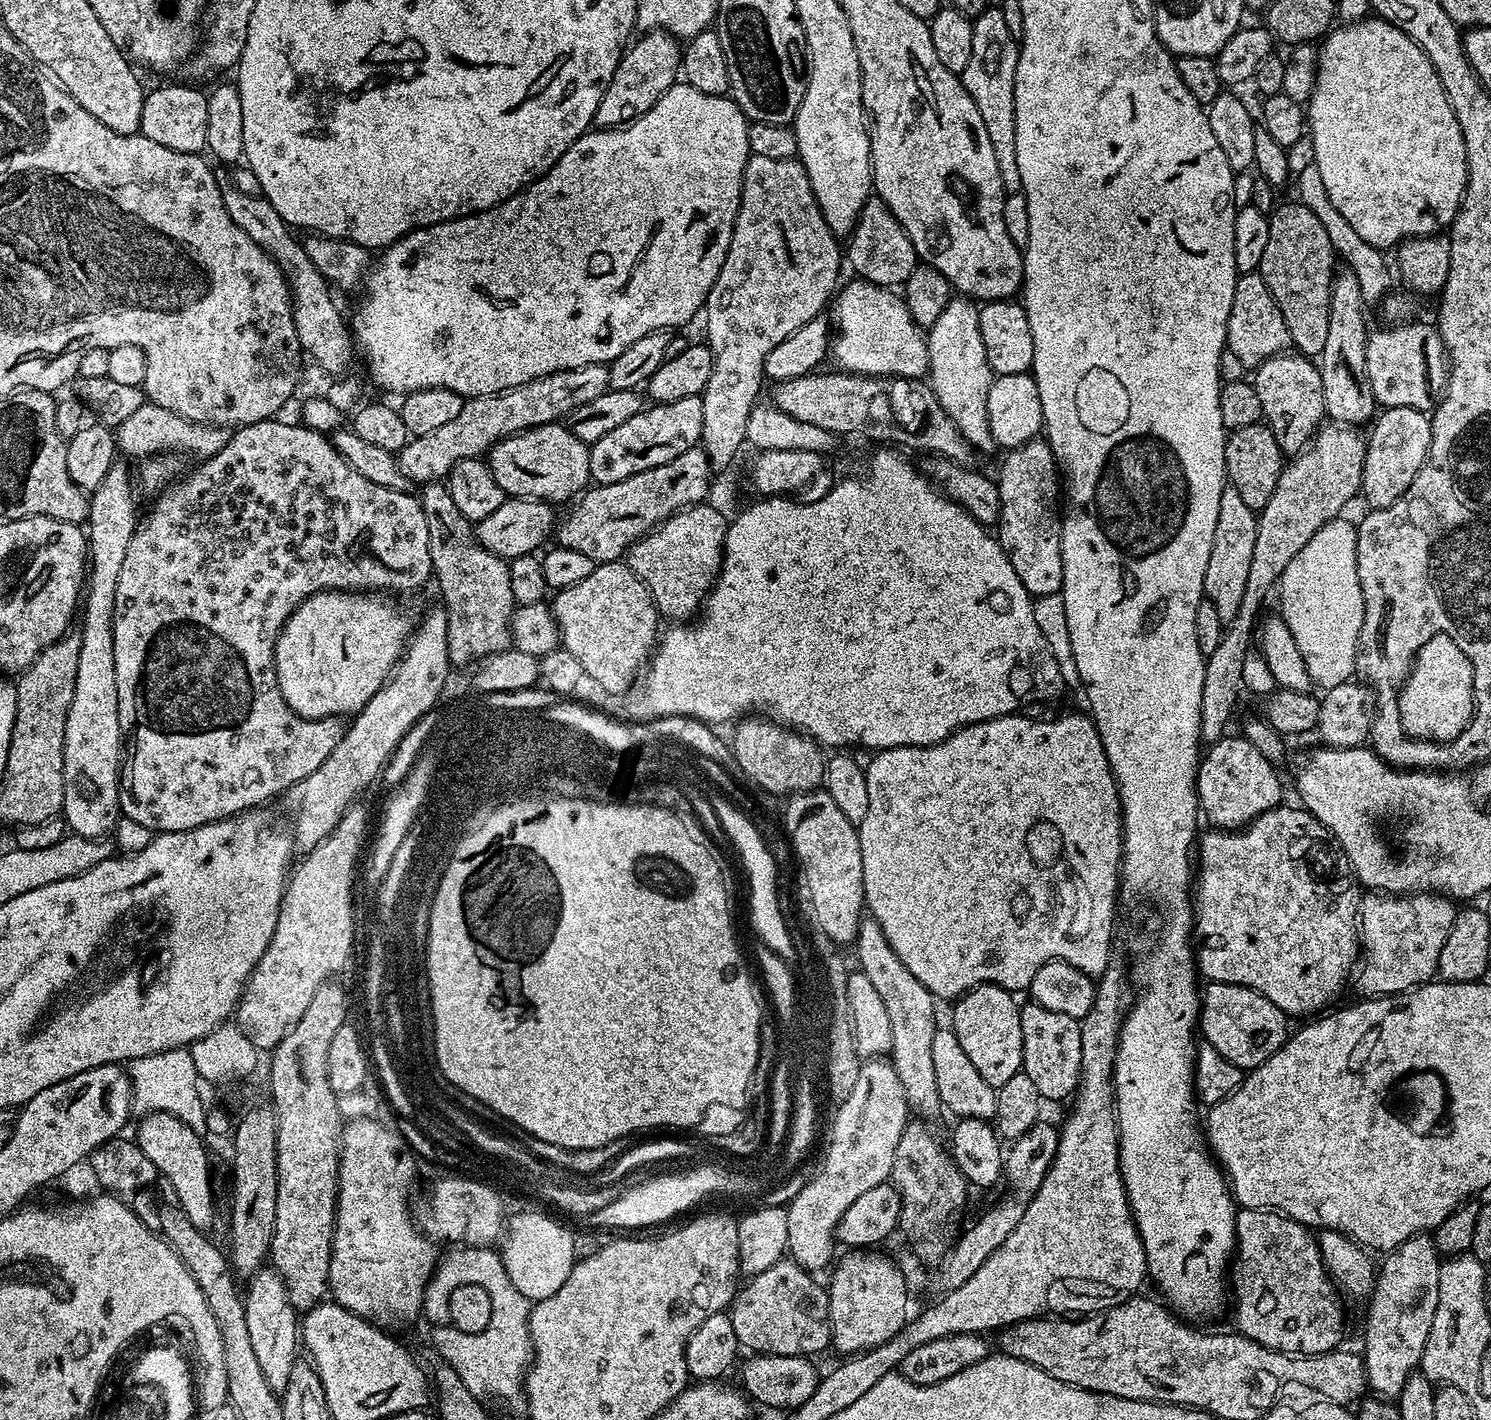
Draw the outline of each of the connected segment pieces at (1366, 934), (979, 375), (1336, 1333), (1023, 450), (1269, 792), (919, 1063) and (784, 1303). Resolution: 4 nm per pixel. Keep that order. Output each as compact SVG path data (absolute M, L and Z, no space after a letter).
M1416 894L1411 898L1365 896L1368 897L1358 904L1362 963L1355 973L1354 984L1356 980L1359 995L1364 998L1398 996L1429 983L1437 975L1438 954L1442 954L1442 946L1446 946L1457 905L1439 894Z
M954 298L942 310L938 322L927 329L928 371L932 376L930 387L938 402L944 407L944 413L952 419L956 429L977 450L993 447L992 431L988 421L986 402L994 373L986 358L986 346L982 346L982 334L978 326L980 308L971 299Z
M1244 1210L1236 1218L1236 1247L1235 1255L1240 1256L1240 1268L1233 1267L1230 1272L1230 1280L1236 1283L1236 1328L1235 1331L1247 1340L1253 1340L1255 1344L1269 1348L1271 1352L1286 1352L1293 1356L1317 1356L1323 1352L1331 1352L1341 1347L1340 1339L1344 1336L1344 1308L1332 1289L1334 1280L1324 1266L1324 1260L1320 1256L1320 1245L1315 1235L1311 1236L1305 1225L1297 1220L1290 1220L1287 1216L1276 1210Z
M1033 438L1011 449L1007 453L1004 465L1000 468L998 485L1001 498L1001 512L998 523L998 539L1002 550L1008 555L1010 566L1022 578L1022 586L1026 586L1028 595L1033 598L1055 596L1064 586L1064 567L1062 566L1062 473L1056 463L1052 448L1047 439Z
M1225 735L1203 753L1200 766L1196 769L1196 795L1206 820L1216 830L1240 830L1259 818L1264 812L1281 803L1280 776L1277 765L1271 764L1250 741L1239 735Z
M871 918L861 919L860 929L856 932L854 949L856 960L860 963L859 971L868 980L882 1006L885 1007L885 1018L888 1019L888 1033L892 1039L890 1063L898 1074L898 1082L902 1082L904 1096L908 1099L908 1107L920 1116L936 1116L942 1112L938 1082L934 1082L934 1058L930 1058L930 1046L934 1044L934 1034L938 1027L936 1021L936 1004L931 992L906 970L906 966L894 954L890 942L886 942L886 934Z
M783 1258L777 1261L776 1264L770 1266L768 1270L764 1270L757 1276L751 1277L747 1281L748 1285L741 1287L736 1293L735 1300L730 1305L730 1317L732 1319L732 1336L736 1340L737 1345L741 1349L749 1348L749 1353L763 1354L766 1356L803 1356L805 1358L815 1357L815 1352L820 1352L825 1347L826 1349L830 1344L830 1333L828 1331L828 1293L823 1287L819 1288L812 1280L813 1277L809 1275L805 1269L801 1268L795 1260L791 1258Z

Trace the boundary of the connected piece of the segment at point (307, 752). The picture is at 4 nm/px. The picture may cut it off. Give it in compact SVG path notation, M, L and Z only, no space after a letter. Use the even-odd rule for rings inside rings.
M273 418L237 427L225 439L218 454L201 459L200 465L189 476L181 475L175 483L159 493L161 496L153 502L148 516L139 517L130 546L126 546L126 559L118 574L118 590L114 590L112 615L118 722L126 741L126 767L120 782L119 805L123 819L146 826L153 834L194 830L215 820L247 813L244 812L247 808L256 808L276 795L279 797L287 793L290 786L314 774L314 770L318 770L318 766L330 758L332 748L338 746L340 737L346 731L345 725L336 718L321 723L296 715L296 711L280 698L280 684L276 681L276 639L280 637L292 611L305 598L325 590L380 590L384 584L384 568L396 572L396 588L400 592L412 592L422 587L433 575L430 530L426 526L426 514L422 514L419 499L413 493L411 496L408 490L378 486L378 482L362 478L354 466L344 461L344 455L325 433L297 424L283 424L280 418Z

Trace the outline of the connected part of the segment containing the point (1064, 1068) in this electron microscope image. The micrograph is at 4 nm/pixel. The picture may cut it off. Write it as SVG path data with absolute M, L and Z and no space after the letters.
M1031 1002L1025 1003L1020 1010L1022 1028L1022 1071L1029 1076L1032 1089L1037 1097L1048 1100L1064 1100L1075 1093L1080 1082L1082 1066L1082 1038L1080 1025L1066 1014L1046 1010Z

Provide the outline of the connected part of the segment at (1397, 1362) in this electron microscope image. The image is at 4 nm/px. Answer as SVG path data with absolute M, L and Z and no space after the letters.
M1428 1234L1412 1236L1406 1242L1393 1247L1388 1257L1378 1264L1368 1304L1368 1318L1364 1322L1364 1352L1362 1359L1366 1373L1366 1384L1372 1388L1377 1397L1398 1398L1402 1394L1402 1386L1421 1367L1421 1360L1426 1350L1430 1335L1431 1323L1438 1307L1439 1270L1442 1255L1433 1237Z

